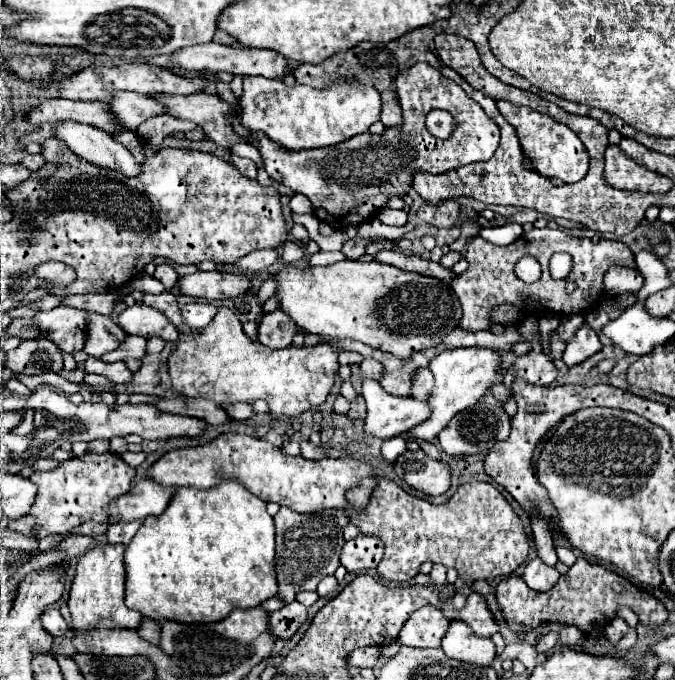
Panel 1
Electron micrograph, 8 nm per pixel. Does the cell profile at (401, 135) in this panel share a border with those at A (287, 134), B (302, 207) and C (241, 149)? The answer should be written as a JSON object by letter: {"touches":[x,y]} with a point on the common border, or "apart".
{"A":{"touches":[308,150]},"B":{"touches":[307,198]},"C":{"touches":[259,152]}}

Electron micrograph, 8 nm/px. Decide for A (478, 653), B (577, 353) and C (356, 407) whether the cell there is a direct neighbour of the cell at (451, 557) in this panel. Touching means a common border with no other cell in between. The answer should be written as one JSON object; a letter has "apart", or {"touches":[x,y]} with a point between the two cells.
{"A":"apart","B":"apart","C":"apart"}

